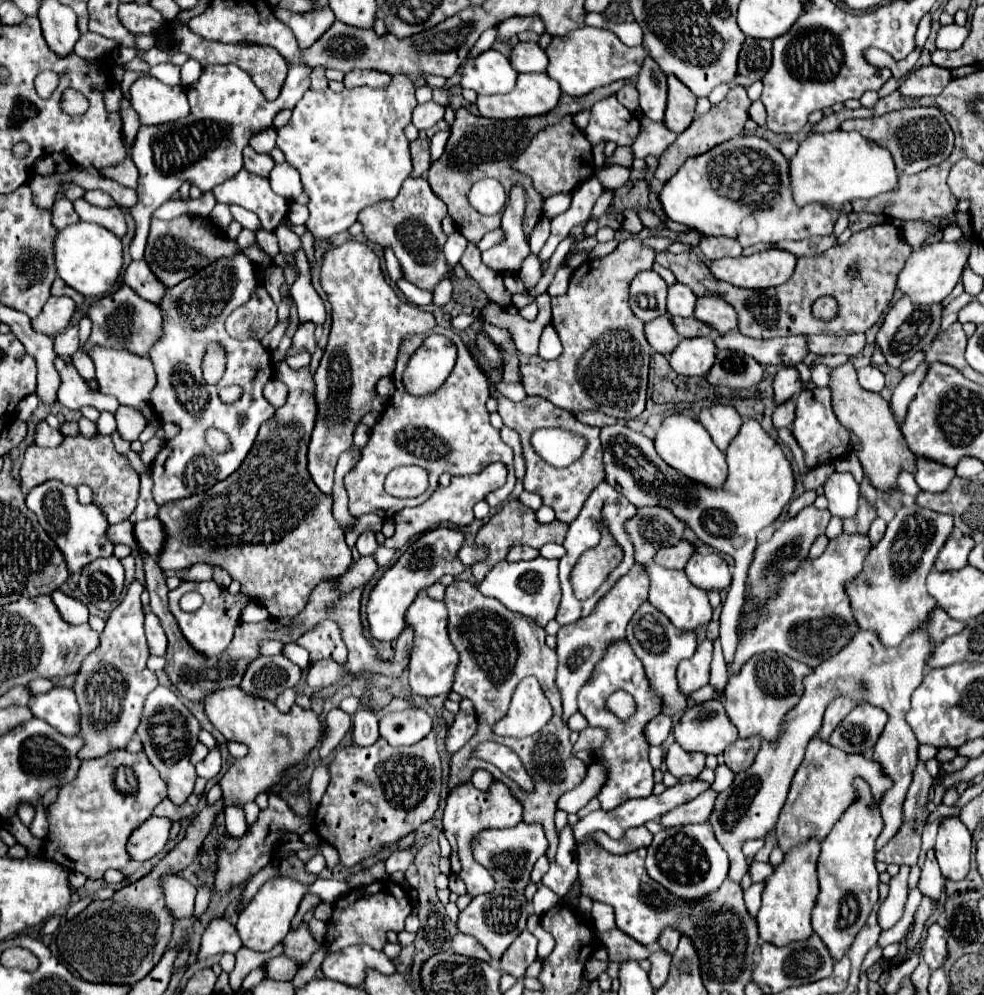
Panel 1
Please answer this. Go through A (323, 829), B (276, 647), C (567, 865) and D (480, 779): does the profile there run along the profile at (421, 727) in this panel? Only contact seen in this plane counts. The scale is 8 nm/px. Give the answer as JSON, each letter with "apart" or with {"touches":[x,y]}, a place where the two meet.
{"A":{"touches":[405,745]},"B":"apart","C":"apart","D":"apart"}

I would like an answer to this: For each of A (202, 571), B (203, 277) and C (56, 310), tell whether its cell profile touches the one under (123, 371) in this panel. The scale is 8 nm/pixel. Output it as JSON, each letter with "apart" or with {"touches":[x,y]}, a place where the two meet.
{"A":"apart","B":{"touches":[154,389]},"C":"apart"}

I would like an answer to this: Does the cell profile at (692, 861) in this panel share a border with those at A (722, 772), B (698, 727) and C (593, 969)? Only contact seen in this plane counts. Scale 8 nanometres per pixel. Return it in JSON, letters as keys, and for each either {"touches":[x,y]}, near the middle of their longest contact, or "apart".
{"A":"apart","B":"apart","C":"apart"}

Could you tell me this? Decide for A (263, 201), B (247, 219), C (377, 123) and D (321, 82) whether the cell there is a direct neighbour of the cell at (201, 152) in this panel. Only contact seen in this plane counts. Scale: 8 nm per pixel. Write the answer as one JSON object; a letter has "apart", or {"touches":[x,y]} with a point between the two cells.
{"A":{"touches":[227,179]},"B":"apart","C":{"touches":[300,98]},"D":{"touches":[310,79]}}

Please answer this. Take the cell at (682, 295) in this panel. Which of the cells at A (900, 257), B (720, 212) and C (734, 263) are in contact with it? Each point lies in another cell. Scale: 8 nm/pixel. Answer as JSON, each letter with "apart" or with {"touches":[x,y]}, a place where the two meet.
{"A":{"touches":[688,287]},"B":"apart","C":"apart"}

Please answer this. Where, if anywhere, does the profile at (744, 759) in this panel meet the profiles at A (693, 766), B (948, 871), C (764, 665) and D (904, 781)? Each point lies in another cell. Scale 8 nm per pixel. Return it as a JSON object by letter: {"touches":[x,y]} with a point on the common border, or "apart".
{"A":"apart","B":"apart","C":{"touches":[751,735]},"D":{"touches":[752,760]}}

